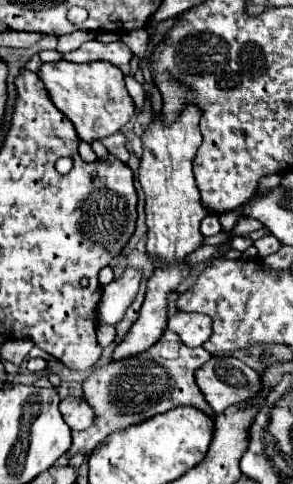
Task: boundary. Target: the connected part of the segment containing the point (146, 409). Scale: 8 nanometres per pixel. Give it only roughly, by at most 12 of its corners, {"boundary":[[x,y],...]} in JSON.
{"boundary":[[165,330],[85,382],[93,428],[69,456],[177,406],[215,416],[195,372],[211,358]]}

